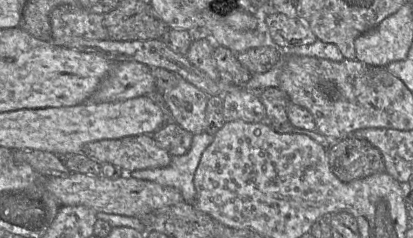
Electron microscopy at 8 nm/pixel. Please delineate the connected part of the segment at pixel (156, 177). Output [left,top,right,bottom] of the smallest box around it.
[129,132,214,203]

